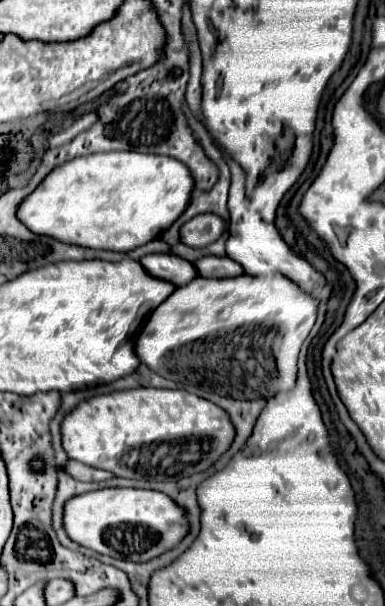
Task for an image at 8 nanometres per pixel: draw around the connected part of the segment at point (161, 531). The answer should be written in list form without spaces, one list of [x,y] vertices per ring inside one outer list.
[[[99,489],[73,497],[65,505],[65,531],[83,547],[113,559],[145,563],[175,549],[189,535],[187,511],[169,495],[151,489]]]

